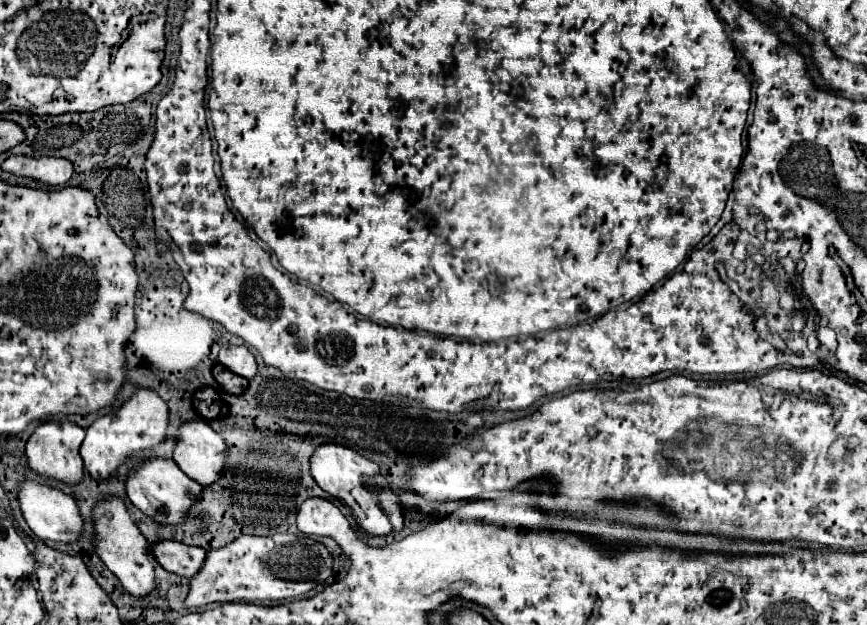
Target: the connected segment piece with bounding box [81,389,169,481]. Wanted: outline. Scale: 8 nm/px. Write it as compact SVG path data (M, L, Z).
M149 389L137 391L121 409L97 419L87 429L87 437L81 445L81 459L85 461L87 473L95 481L111 479L115 469L119 469L119 465L125 465L125 461L133 455L135 449L153 449L165 443L167 427L169 427L167 403L163 403L161 397Z

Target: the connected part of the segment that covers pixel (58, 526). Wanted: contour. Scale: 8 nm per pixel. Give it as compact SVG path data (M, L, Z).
M25 481L19 489L19 503L23 517L31 531L43 541L61 541L61 543L75 543L83 535L83 517L73 497L65 495L63 491L51 489L47 485L39 485L33 481Z

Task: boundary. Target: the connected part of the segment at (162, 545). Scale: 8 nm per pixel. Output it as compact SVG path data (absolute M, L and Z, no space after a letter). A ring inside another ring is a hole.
M159 541L151 547L151 553L167 571L187 579L201 571L207 555L203 547L189 547L177 541Z

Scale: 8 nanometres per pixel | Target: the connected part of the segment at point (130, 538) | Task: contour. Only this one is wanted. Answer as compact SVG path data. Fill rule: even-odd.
M107 497L101 501L95 511L95 533L97 533L97 555L107 565L107 569L121 581L121 585L135 597L147 597L155 589L155 565L153 555L149 553L149 543L133 523L131 515L127 513L121 499Z

